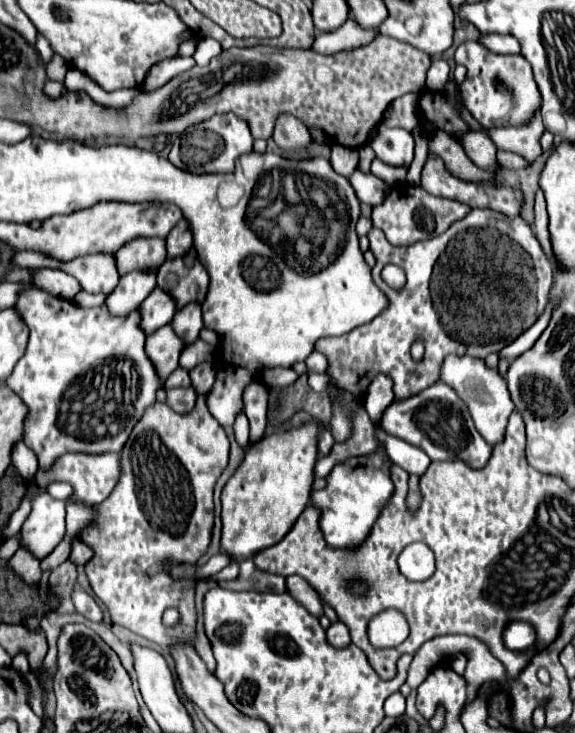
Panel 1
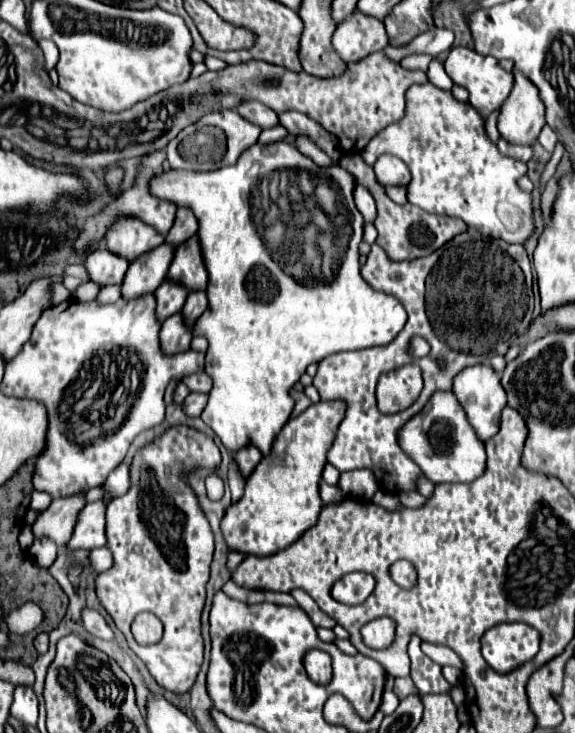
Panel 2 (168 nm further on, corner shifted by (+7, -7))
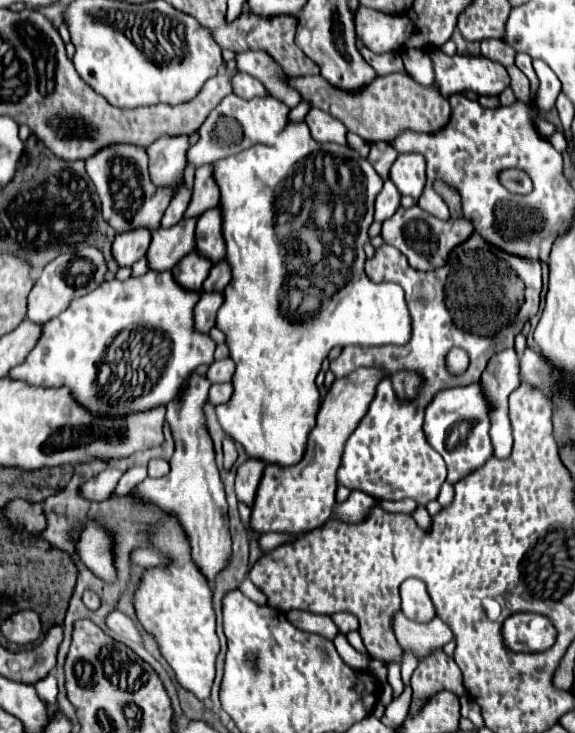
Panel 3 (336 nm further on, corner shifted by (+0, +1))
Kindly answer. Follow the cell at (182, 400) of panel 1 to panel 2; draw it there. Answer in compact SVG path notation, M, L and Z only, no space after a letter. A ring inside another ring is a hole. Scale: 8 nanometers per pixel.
M192 392L192 394L188 394L188 398L184 400L184 404L182 404L182 410L190 416L190 418L196 418L196 416L200 416L202 414L202 410L204 410L204 406L206 406L206 394L196 394L196 392Z

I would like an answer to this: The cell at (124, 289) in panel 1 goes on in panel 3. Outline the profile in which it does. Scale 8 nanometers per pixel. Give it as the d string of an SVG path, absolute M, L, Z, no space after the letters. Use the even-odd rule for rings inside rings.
M183 218L175 226L153 232L153 240L147 252L151 270L171 270L183 256L195 250L195 224L197 218Z

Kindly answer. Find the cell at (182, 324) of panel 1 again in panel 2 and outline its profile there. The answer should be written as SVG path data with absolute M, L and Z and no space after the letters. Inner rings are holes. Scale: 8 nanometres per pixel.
M190 292L180 314L182 314L184 322L188 322L188 326L192 326L200 318L200 314L206 310L206 306L208 306L206 292Z

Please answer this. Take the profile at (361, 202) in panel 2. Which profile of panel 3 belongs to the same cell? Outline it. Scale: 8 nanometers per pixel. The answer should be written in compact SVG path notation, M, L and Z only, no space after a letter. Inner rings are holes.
M387 180L375 200L375 220L385 222L387 218L391 218L395 214L395 210L399 208L399 198L401 196L395 190L395 184L391 180Z

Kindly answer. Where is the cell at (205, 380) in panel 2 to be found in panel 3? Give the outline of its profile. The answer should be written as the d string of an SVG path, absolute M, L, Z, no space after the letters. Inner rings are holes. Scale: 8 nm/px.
M225 358L225 360L215 360L209 366L207 378L211 382L231 382L233 374L235 374L235 362L231 358Z

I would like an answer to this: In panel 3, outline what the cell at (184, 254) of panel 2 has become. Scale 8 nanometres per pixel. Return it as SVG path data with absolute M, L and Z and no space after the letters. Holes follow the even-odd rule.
M219 206L215 210L207 210L203 218L197 222L197 250L205 254L211 262L219 262L225 258L225 242L223 242L223 218Z

